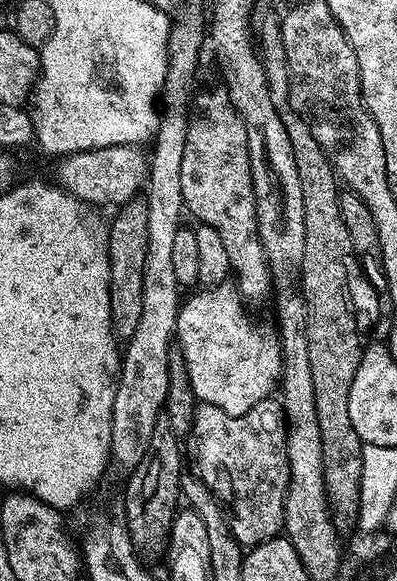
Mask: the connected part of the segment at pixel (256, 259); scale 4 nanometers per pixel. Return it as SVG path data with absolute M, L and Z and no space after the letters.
M218 84L211 90L206 90L198 99L188 114L186 124L186 147L180 160L180 192L182 205L198 217L203 226L211 226L220 234L224 244L224 252L230 261L233 277L238 277L236 289L243 299L262 298L271 293L272 279L270 266L266 263L266 253L262 241L258 239L258 225L254 216L254 189L250 176L250 157L248 156L248 132L240 120L234 105L230 103L230 92L225 85Z

